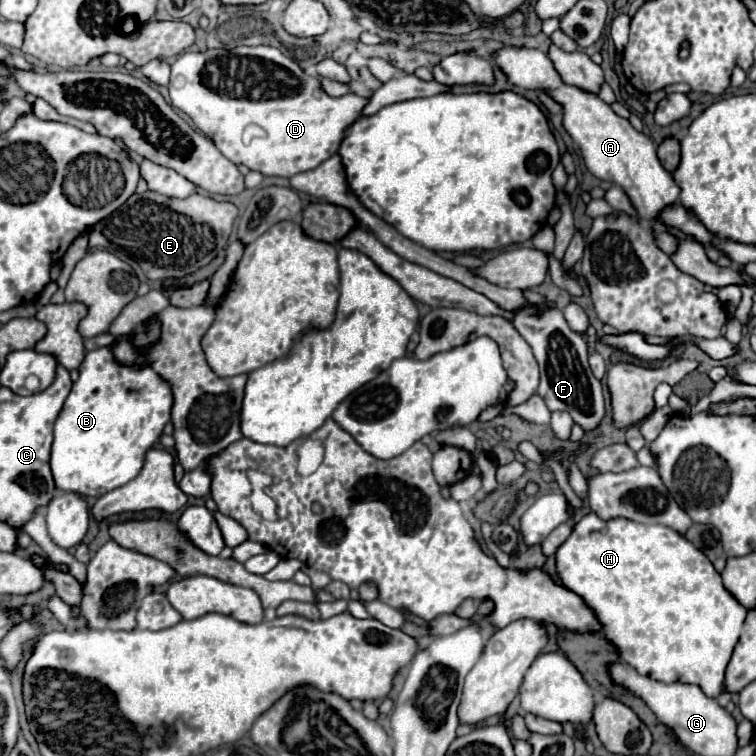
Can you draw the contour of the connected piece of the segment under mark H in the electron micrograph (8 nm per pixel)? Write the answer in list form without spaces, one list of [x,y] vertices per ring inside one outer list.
[[[590,512],[574,524],[572,534],[556,550],[556,572],[558,572],[558,578],[560,578],[558,584],[572,590],[572,592],[576,592],[584,600],[584,604],[596,614],[606,640],[616,646],[620,660],[630,664],[638,674],[650,676],[650,678],[660,680],[660,682],[696,684],[696,686],[702,688],[702,692],[708,698],[716,698],[722,692],[722,688],[724,688],[724,670],[726,670],[728,660],[732,656],[732,650],[734,650],[734,646],[736,646],[736,642],[742,634],[742,624],[744,624],[744,618],[746,618],[748,610],[744,606],[740,606],[740,602],[736,602],[736,598],[732,598],[732,594],[728,594],[728,590],[722,586],[722,578],[714,570],[712,562],[692,542],[688,542],[684,536],[676,534],[676,530],[672,530],[668,526],[660,526],[660,524],[640,524],[640,522],[632,522],[632,520],[626,520],[626,518],[602,520],[596,512]]]

